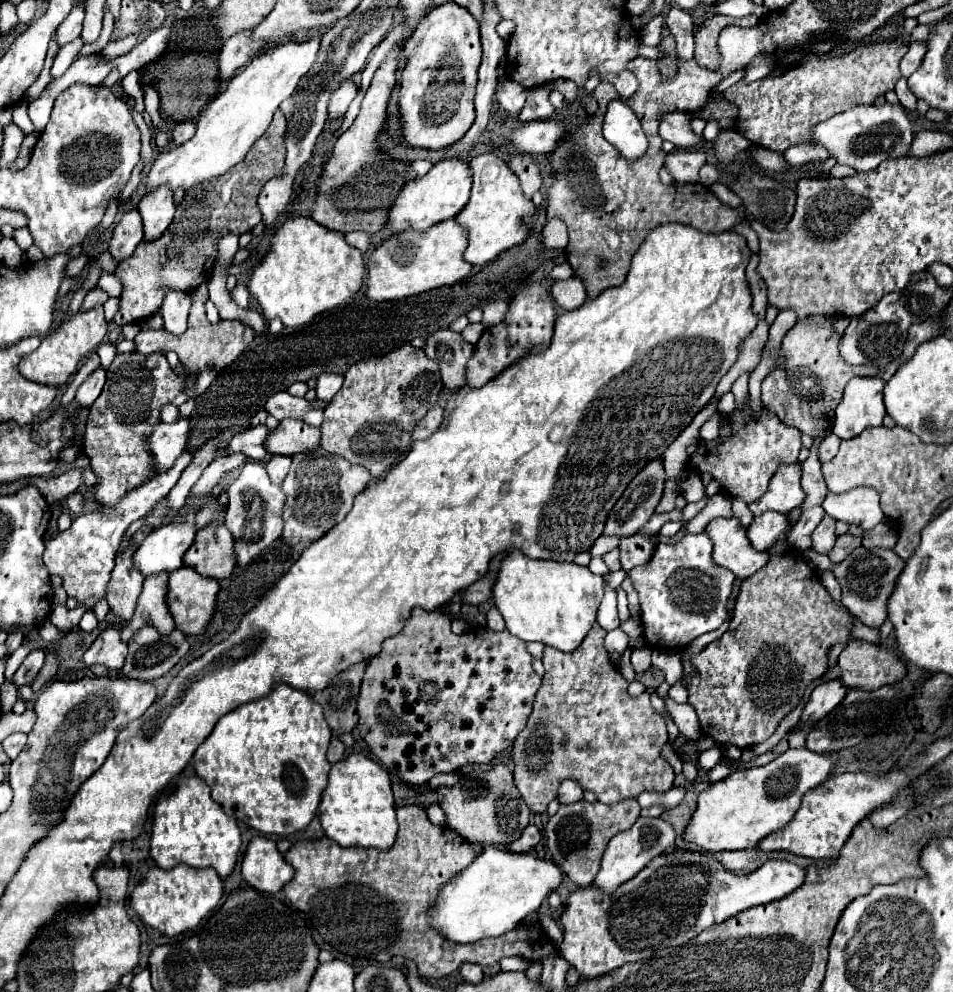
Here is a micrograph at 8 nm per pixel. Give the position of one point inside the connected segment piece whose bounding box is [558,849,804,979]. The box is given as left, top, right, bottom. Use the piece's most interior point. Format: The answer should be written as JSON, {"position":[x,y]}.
{"position":[679,894]}

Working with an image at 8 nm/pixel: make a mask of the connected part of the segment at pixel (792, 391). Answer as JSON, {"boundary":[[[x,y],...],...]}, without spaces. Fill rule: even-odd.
{"boundary":[[[814,315],[810,319],[798,321],[782,339],[782,355],[784,365],[774,369],[762,381],[762,399],[770,411],[774,411],[782,423],[798,427],[810,437],[820,435],[822,429],[832,425],[834,409],[842,399],[842,391],[846,383],[854,375],[878,375],[878,367],[870,365],[848,365],[838,355],[838,333],[832,331],[834,317]]]}

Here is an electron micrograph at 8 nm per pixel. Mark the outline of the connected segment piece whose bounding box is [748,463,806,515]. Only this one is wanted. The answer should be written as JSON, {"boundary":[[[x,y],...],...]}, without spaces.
{"boundary":[[[782,465],[770,479],[768,491],[750,503],[752,515],[762,515],[764,511],[776,511],[776,513],[788,513],[794,507],[800,507],[804,501],[804,491],[800,487],[802,469],[800,465]]]}

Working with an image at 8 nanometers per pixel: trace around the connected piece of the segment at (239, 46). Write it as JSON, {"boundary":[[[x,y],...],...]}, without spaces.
{"boundary":[[[242,31],[232,35],[220,49],[218,55],[218,71],[220,79],[226,81],[232,77],[240,67],[246,67],[256,53],[260,53],[264,47],[264,41],[250,39],[250,31]]]}

